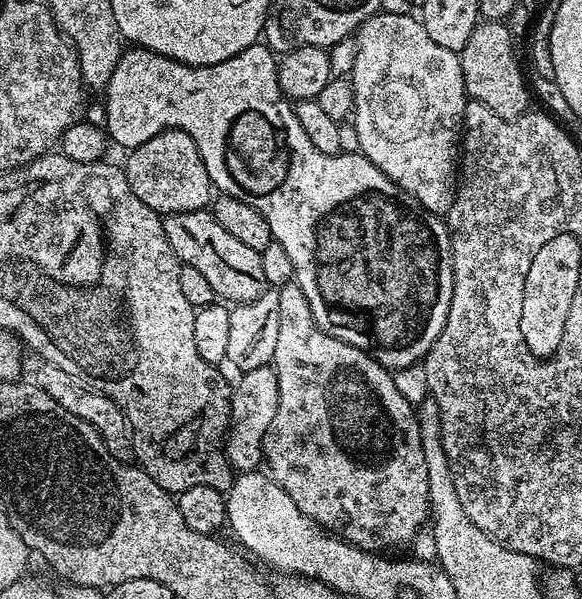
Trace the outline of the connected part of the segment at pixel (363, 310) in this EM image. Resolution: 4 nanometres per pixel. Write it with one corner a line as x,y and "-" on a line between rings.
258,43
239,51
239,55
231,55
223,63
214,65
188,65
173,61
169,57
159,55
155,51
147,51
136,47
124,50
115,67
111,71
111,79
103,90
105,96
105,123
103,129
108,140
122,145
125,151
147,143
159,131
164,129
182,129
195,139
199,147
199,155
203,155
203,163
207,167
207,175
213,181
213,188
218,194
234,197
259,211
263,219
267,219
267,227
271,227
273,240
277,241
287,251
291,258
293,280
307,295
307,303
311,307
311,315
319,328
335,339
343,339
360,349
371,351
373,357
382,367
390,371
405,369
409,365
424,362
425,356
431,351
435,339
439,339
439,331
447,323
447,311
451,307
453,294
453,256
451,255
451,234
448,224
438,214
426,213
420,203
407,191
400,189
379,167
375,167
360,151
342,151
339,153
324,153
307,139
307,131
299,124
296,108
288,97
282,93
277,82
278,58
272,49
264,43

